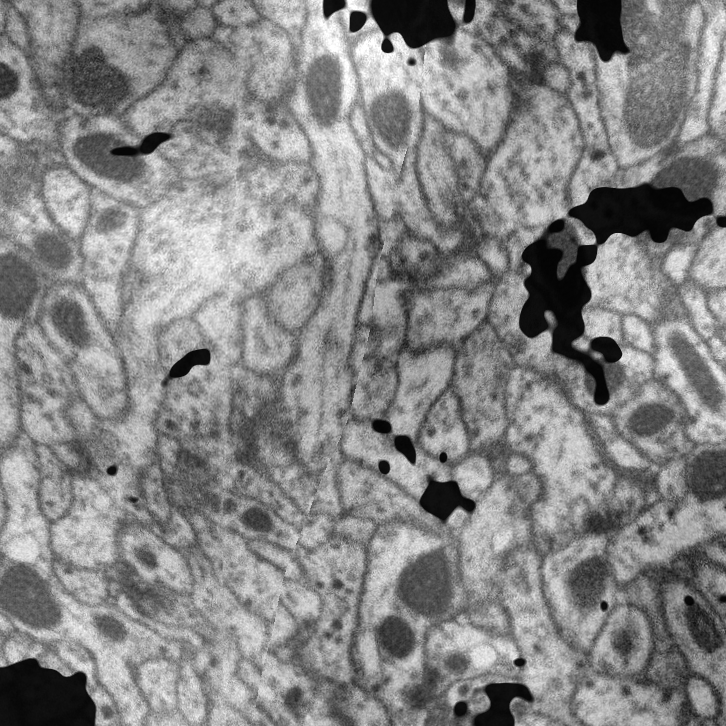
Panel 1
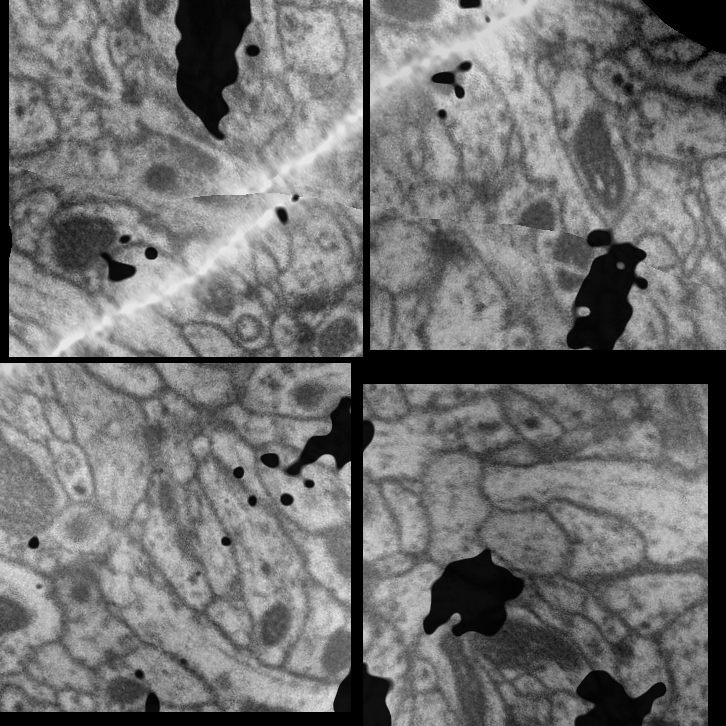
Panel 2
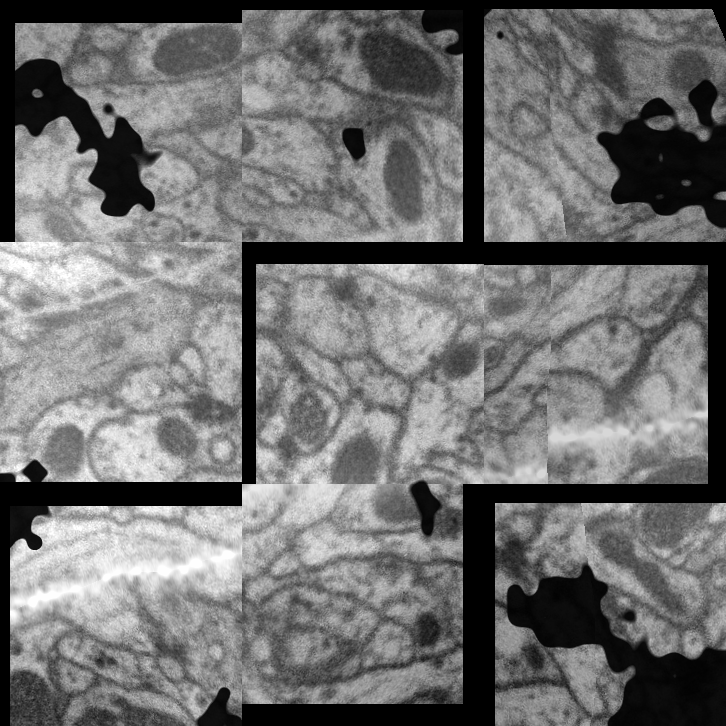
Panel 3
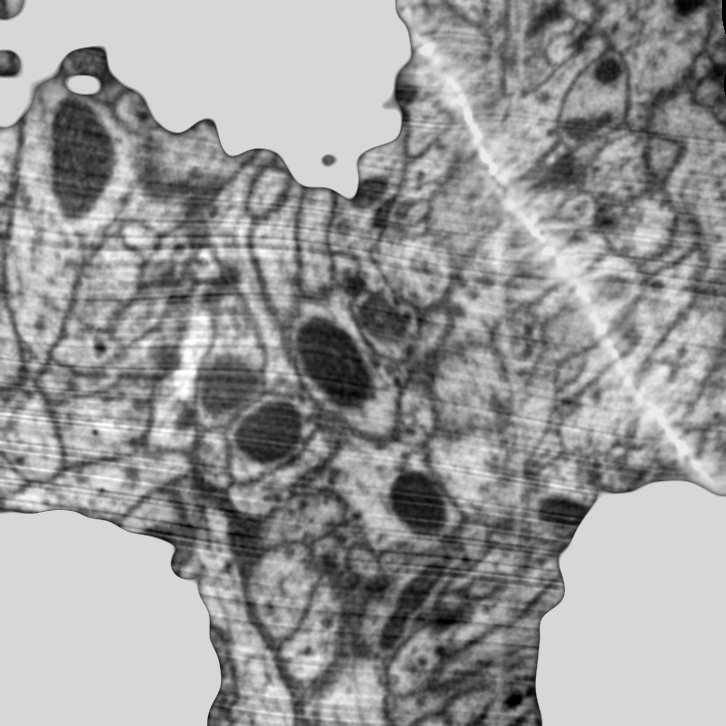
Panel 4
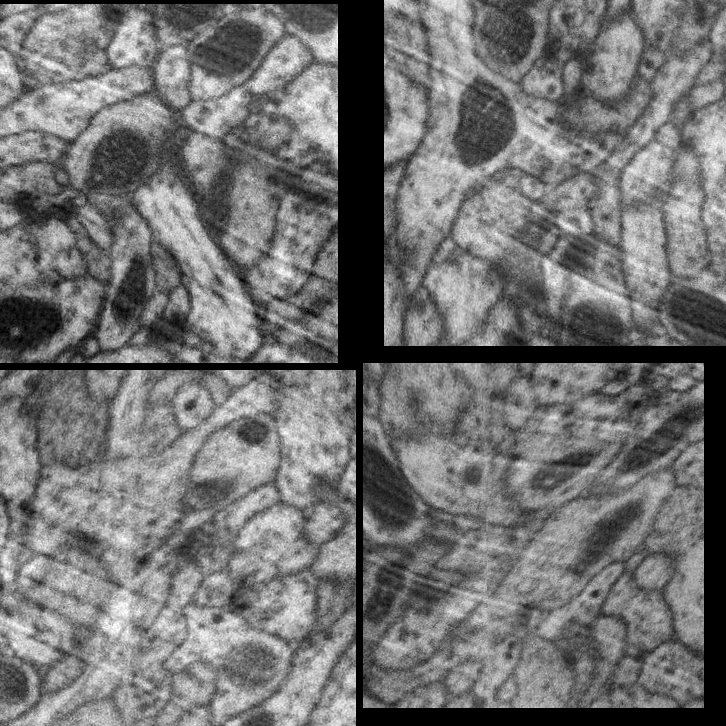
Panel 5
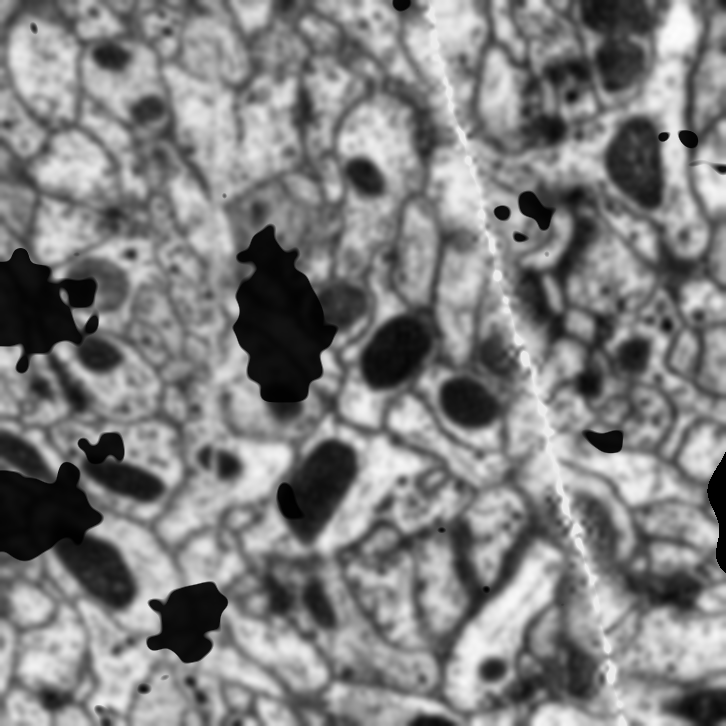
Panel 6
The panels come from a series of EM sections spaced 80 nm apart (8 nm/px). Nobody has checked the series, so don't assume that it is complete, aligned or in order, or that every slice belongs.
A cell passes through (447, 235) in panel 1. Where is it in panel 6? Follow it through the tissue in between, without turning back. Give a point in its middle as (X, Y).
(382, 144)

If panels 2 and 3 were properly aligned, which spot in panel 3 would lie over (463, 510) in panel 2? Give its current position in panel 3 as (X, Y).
(484, 456)

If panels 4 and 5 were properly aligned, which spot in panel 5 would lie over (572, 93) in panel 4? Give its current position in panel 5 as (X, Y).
(209, 454)

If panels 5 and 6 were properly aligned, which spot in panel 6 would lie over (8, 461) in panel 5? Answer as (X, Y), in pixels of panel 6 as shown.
(336, 78)

